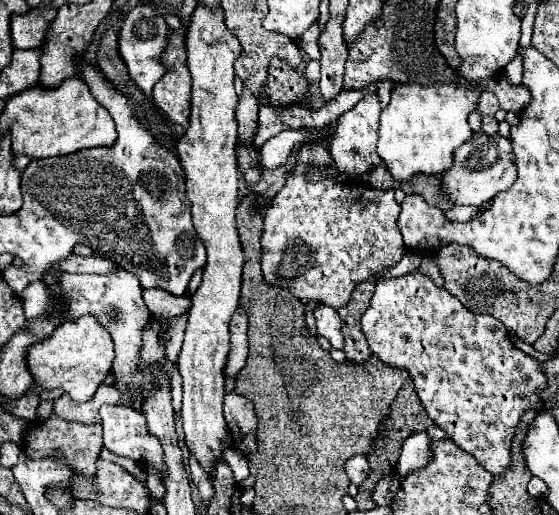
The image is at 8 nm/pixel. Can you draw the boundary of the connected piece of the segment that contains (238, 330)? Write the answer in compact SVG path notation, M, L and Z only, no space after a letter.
M235 311L231 319L231 351L225 365L225 379L235 379L247 359L247 321L241 311Z

